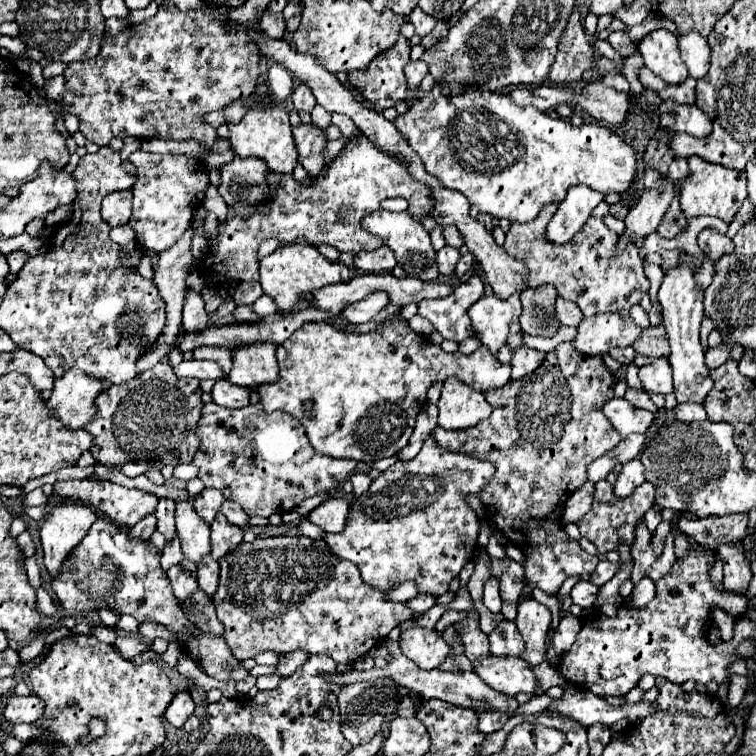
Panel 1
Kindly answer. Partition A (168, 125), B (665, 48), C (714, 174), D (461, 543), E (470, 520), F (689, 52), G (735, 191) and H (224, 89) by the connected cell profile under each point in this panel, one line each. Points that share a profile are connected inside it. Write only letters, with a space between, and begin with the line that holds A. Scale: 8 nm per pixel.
A H
B
C G
D E
F

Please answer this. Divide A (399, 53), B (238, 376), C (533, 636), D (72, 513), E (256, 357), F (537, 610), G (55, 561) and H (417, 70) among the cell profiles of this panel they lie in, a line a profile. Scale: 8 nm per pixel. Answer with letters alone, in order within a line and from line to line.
A
B E
C F
D G
H

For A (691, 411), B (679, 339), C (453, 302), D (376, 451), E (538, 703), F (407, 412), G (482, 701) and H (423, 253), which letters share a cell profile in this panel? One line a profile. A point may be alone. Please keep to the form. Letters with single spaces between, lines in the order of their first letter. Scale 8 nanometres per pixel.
A
B
C
D F
E
G
H

